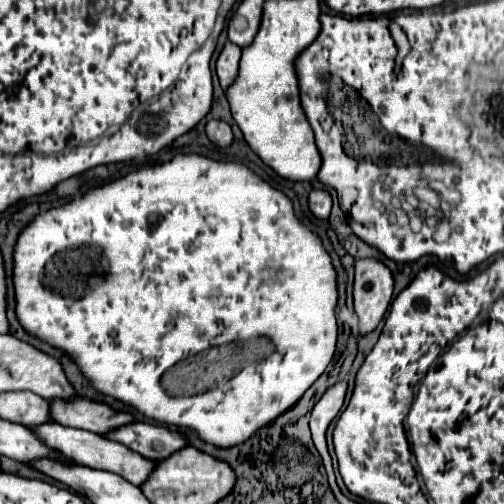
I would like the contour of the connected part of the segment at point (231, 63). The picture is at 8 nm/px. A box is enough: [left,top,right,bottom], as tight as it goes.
[215,40,241,90]

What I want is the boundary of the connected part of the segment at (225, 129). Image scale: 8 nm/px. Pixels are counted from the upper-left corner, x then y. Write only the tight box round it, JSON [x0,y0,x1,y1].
[205,120,233,146]

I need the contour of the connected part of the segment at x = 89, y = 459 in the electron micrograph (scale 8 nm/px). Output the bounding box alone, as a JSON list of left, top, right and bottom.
[31,422,153,486]

